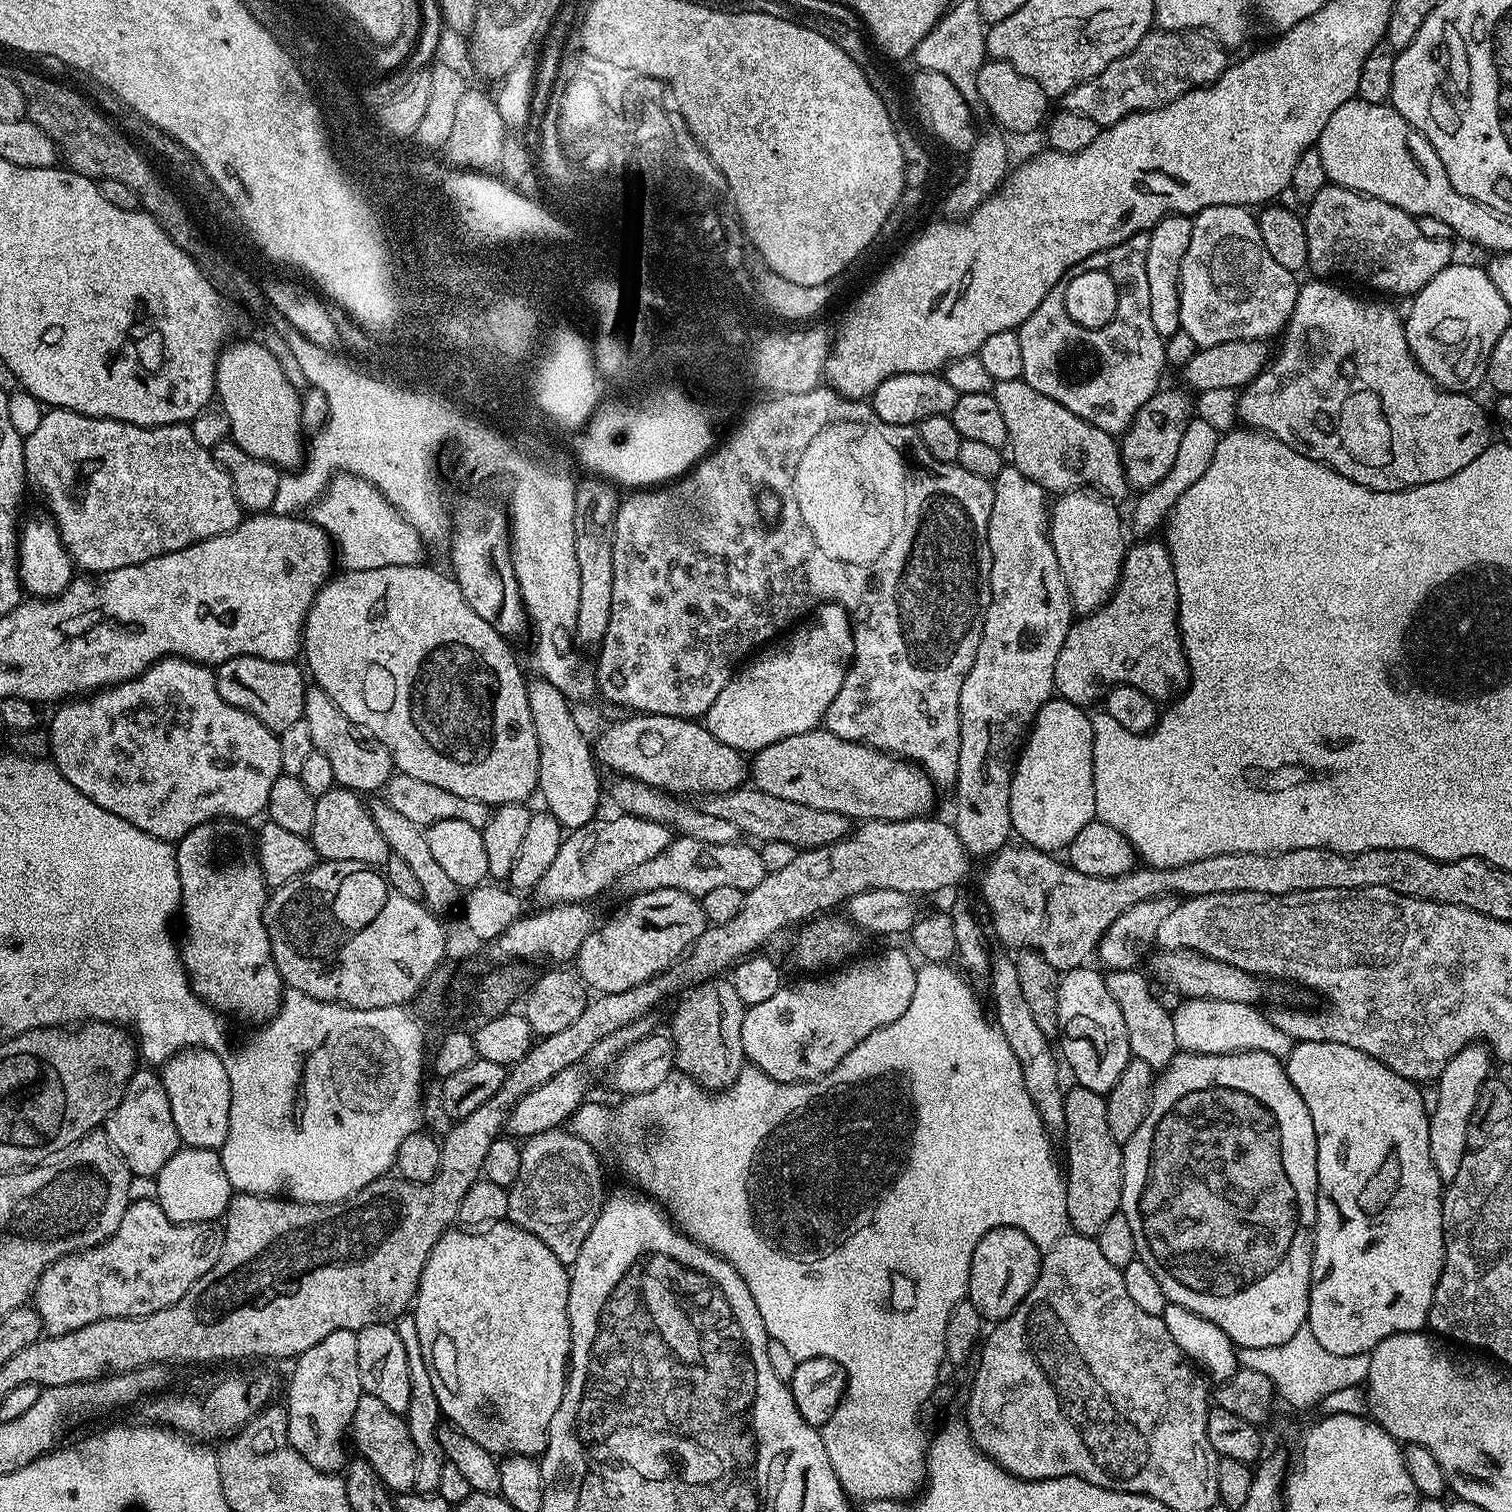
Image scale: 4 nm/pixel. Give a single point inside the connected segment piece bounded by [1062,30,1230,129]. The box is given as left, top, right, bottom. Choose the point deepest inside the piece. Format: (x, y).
(1165, 65)

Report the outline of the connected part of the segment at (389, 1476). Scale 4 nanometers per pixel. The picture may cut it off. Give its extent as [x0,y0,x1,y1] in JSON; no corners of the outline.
[350,1395,416,1494]

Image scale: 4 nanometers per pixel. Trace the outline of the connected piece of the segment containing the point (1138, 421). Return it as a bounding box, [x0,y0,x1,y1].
[1118,391,1194,490]

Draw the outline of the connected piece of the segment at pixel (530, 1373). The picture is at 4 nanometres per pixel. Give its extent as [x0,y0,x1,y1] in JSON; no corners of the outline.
[414,1222,572,1458]

